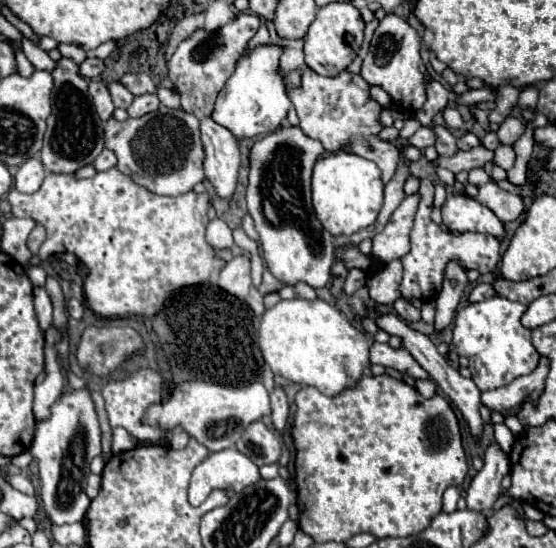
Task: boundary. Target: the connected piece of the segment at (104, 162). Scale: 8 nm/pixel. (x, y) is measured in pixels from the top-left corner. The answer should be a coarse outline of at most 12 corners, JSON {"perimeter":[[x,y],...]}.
{"perimeter":[[103,149],[95,159],[93,167],[105,171],[115,167],[115,155]]}

